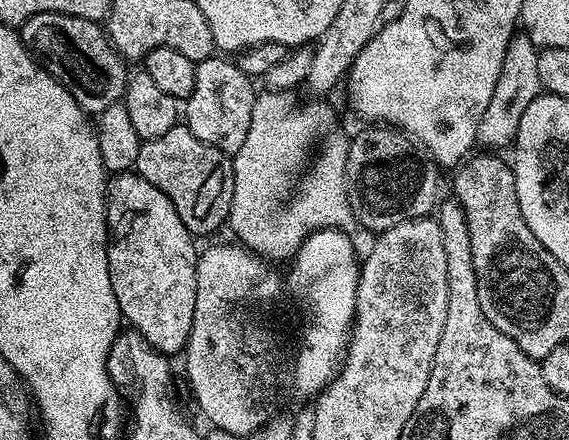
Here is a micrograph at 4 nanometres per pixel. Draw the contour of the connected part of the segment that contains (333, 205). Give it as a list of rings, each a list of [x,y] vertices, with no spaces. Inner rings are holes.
[[[262,91],[257,94],[252,107],[252,123],[248,123],[248,139],[240,151],[232,155],[234,186],[228,229],[247,249],[267,262],[289,262],[297,254],[306,238],[317,229],[338,229],[349,236],[354,254],[359,259],[372,255],[375,234],[359,225],[348,203],[346,190],[347,138],[330,137],[310,178],[298,189],[290,205],[282,209],[294,176],[302,169],[314,140],[326,129],[330,121],[330,109],[326,105],[302,105],[294,109],[291,94],[286,91]]]

